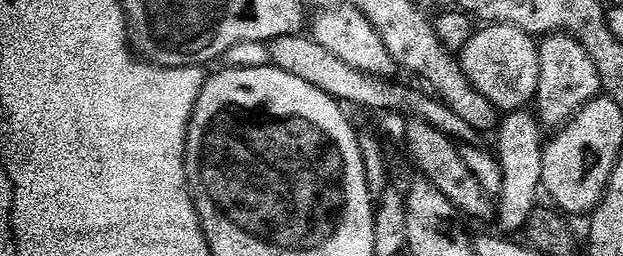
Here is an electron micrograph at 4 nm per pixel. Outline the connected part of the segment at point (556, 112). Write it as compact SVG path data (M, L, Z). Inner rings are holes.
M548 35L539 42L538 48L540 51L540 78L534 109L538 114L541 126L563 127L601 92L600 76L596 65L592 62L592 56L574 37Z

